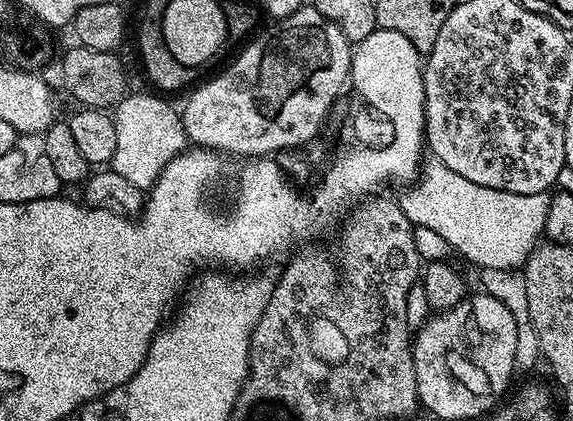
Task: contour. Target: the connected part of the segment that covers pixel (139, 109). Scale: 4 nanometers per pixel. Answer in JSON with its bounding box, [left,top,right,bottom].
[111,94,188,190]

